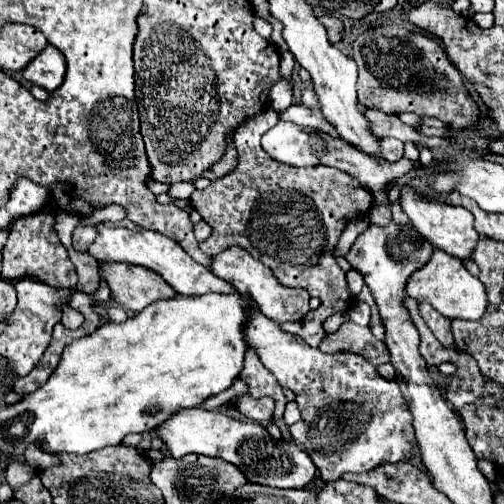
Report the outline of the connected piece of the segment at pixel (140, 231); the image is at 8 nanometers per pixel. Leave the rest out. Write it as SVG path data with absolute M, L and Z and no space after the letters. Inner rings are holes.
M124 218L120 222L102 222L96 228L98 228L98 236L88 246L88 254L92 254L96 260L128 262L128 264L138 264L138 266L150 268L150 270L158 272L176 292L186 294L186 296L198 296L198 294L208 294L208 292L220 292L220 294L234 292L232 284L216 278L206 266L194 262L182 250L180 244L176 244L174 240L170 240L170 238L158 234L158 232L136 226L128 218Z

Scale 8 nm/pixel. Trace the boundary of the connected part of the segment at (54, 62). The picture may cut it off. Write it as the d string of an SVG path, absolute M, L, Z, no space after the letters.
M48 44L38 54L38 58L34 58L32 64L24 70L26 80L30 80L36 86L42 86L48 92L54 92L62 84L64 74L66 74L64 54L52 44Z

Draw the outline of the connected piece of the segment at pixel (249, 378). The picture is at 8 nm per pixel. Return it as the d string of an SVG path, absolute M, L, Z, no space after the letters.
M250 348L246 352L244 358L244 370L240 374L242 380L248 382L250 386L250 396L252 398L264 398L264 396L272 396L276 400L276 412L274 412L274 422L282 418L284 412L284 404L286 404L286 396L282 396L282 386L280 382L276 382L274 374L270 374L264 364L260 362L258 354Z

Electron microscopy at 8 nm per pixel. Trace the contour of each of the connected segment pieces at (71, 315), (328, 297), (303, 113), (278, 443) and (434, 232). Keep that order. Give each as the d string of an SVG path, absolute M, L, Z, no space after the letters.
M68 305L62 307L62 319L61 323L70 330L76 330L81 326L84 321L84 317L80 312L70 308Z
M270 108L270 110L264 110L264 114L256 114L256 118L248 118L248 122L244 122L244 126L238 126L236 134L234 134L234 144L238 150L236 170L230 172L228 176L220 178L218 182L212 182L204 190L194 190L190 196L190 204L194 206L194 210L200 212L202 220L212 228L210 238L200 242L202 252L216 256L222 250L226 250L228 246L240 246L246 252L250 252L256 260L270 266L282 286L302 288L310 296L320 298L322 304L318 306L318 310L308 312L300 324L298 322L280 324L280 328L284 332L298 334L300 338L304 338L308 342L308 346L318 348L318 344L327 334L323 329L324 320L338 310L350 310L354 306L354 298L346 286L346 274L336 264L332 250L334 250L344 226L350 220L368 214L368 210L372 206L372 196L370 196L370 192L366 192L360 186L360 182L356 182L354 178L350 178L348 174L344 174L336 168L294 168L294 166L280 164L274 158L270 158L264 152L264 148L260 146L260 138L276 122L278 122L278 114L276 114L276 110Z
M293 103L286 110L278 112L280 120L291 121L314 131L321 131L339 137L335 128L324 118L319 108L308 108L302 103Z
M180 410L158 428L158 434L174 458L182 458L186 454L222 458L238 466L248 482L274 488L306 488L316 476L314 462L294 440L274 440L262 424L244 422L220 410Z
M404 188L400 194L400 204L402 210L408 214L408 218L412 220L414 228L434 246L444 250L446 254L460 258L460 260L468 260L472 258L474 250L476 250L476 242L478 242L478 232L474 230L474 218L466 208L460 206L448 206L444 202L428 202L426 198L418 196L418 192Z

